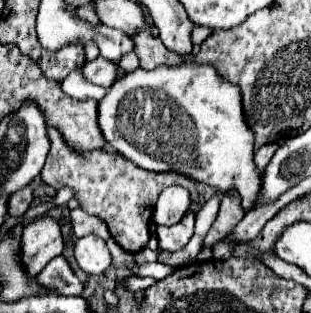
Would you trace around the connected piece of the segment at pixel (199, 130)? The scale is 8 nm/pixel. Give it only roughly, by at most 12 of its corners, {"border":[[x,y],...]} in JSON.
{"border":[[209,63],[135,69],[97,105],[115,153],[257,207],[241,91]]}

